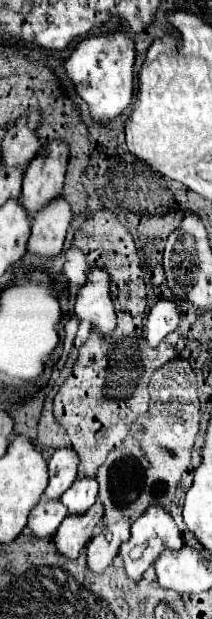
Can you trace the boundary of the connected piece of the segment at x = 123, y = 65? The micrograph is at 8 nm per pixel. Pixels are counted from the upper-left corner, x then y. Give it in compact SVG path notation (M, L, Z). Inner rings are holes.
M122 26L102 36L88 36L78 42L70 58L66 60L68 78L76 84L76 92L90 106L90 116L102 122L110 122L120 116L132 100L132 66L134 66L134 40Z

